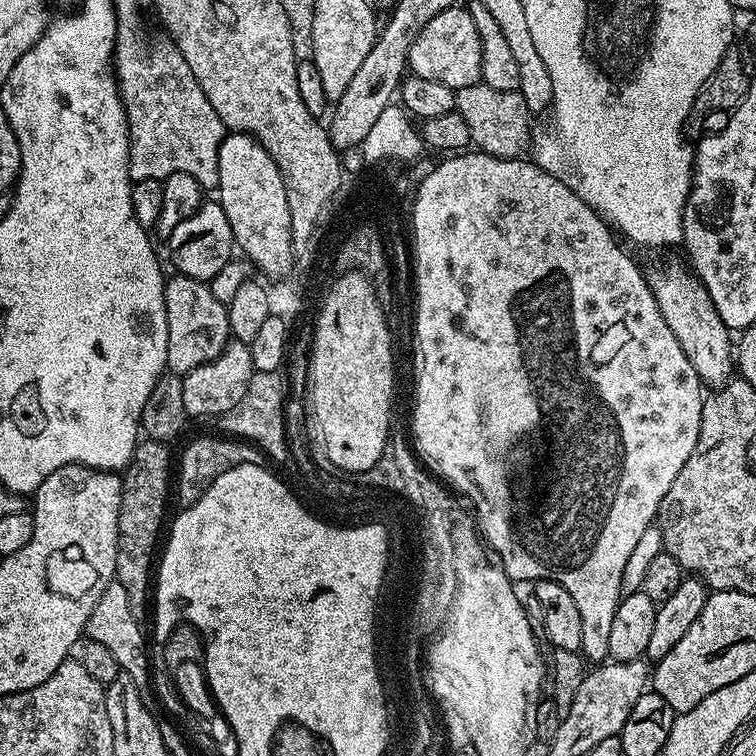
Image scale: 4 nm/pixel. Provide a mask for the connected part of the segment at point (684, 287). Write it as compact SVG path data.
M666 266L648 275L648 284L658 302L658 308L667 326L674 331L687 360L694 366L701 383L708 386L725 384L734 374L734 342L731 331L718 316L713 300L704 284L693 274L678 266Z

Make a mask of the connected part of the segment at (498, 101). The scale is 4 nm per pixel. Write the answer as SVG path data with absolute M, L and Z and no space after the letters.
M481 82L474 86L457 88L455 94L455 111L462 114L462 118L466 118L466 126L470 126L472 144L479 151L503 160L515 160L529 151L534 128L528 125L530 113L520 91L494 90L494 86L486 86Z

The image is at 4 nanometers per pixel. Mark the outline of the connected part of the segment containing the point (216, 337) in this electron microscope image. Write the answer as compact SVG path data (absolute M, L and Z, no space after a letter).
M172 274L164 281L166 326L168 327L168 368L183 374L220 356L228 344L228 305L214 298L205 281Z

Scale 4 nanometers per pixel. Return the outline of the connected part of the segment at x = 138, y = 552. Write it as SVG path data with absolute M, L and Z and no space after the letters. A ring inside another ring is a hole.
M145 439L137 443L132 461L123 469L122 502L118 514L118 554L116 555L115 583L126 586L126 598L130 598L130 610L136 617L144 616L144 603L150 600L150 585L154 580L154 556L156 539L161 539L164 524L164 507L170 500L170 477L174 472L174 456L168 453L169 445L159 440Z

